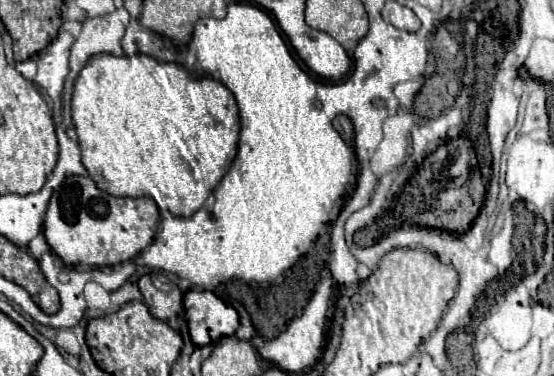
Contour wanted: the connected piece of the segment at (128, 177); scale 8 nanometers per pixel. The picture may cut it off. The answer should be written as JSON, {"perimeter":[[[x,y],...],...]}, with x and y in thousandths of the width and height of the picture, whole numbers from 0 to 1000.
{"perimeter":[[[171,146],[157,162],[150,189],[139,205],[135,242],[132,242],[132,332],[143,364],[143,391],[150,412],[150,439],[161,455],[161,471],[175,487],[179,503],[193,508],[208,524],[273,524],[280,529],[287,556],[301,556],[312,572],[323,577],[345,577],[352,561],[363,556],[377,513],[388,503],[388,492],[403,476],[410,449],[417,444],[424,412],[428,412],[428,375],[431,375],[431,290],[424,274],[421,247],[395,215],[384,215],[377,205],[345,205],[345,194],[334,178],[323,178],[316,168],[294,168],[265,146],[244,146],[244,152],[208,152],[208,146]]]}

